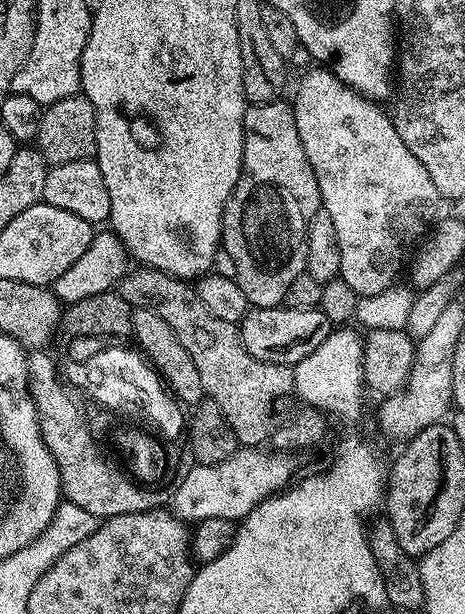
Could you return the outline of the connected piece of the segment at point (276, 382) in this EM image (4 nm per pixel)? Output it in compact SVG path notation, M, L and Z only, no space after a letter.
M139 267L137 271L131 271L121 281L122 297L131 308L152 310L160 314L168 326L172 326L184 350L188 350L188 354L192 354L192 362L196 362L203 393L214 400L216 406L220 406L239 445L265 445L296 407L293 367L252 358L242 341L239 325L216 318L216 314L200 302L197 291L187 281L178 280L155 268Z

